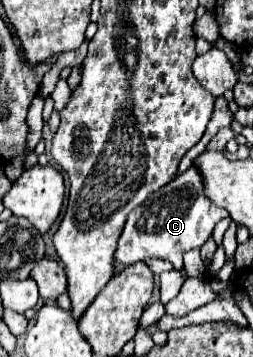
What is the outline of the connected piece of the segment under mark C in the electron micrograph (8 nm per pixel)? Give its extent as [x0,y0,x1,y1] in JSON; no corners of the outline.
[115,168,227,270]

